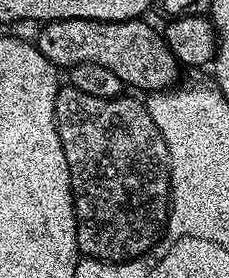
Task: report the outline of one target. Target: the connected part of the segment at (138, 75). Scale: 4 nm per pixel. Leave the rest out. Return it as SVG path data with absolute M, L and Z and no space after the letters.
M86 18L50 20L34 37L34 43L37 50L57 69L67 70L82 66L82 62L91 62L93 66L106 66L106 70L118 74L120 81L129 89L137 88L132 89L137 93L162 92L177 83L176 75L182 68L163 35L159 31L155 32L146 21L144 18L122 22Z

